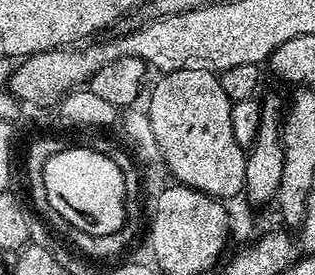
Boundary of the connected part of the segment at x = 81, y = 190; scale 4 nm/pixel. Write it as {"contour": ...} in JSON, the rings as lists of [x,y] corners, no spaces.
{"contour":[[[65,147],[59,154],[53,155],[45,163],[44,181],[53,211],[57,211],[71,229],[100,237],[118,233],[124,228],[123,220],[129,212],[126,183],[113,160],[103,153],[98,153],[94,147],[87,149]]]}

